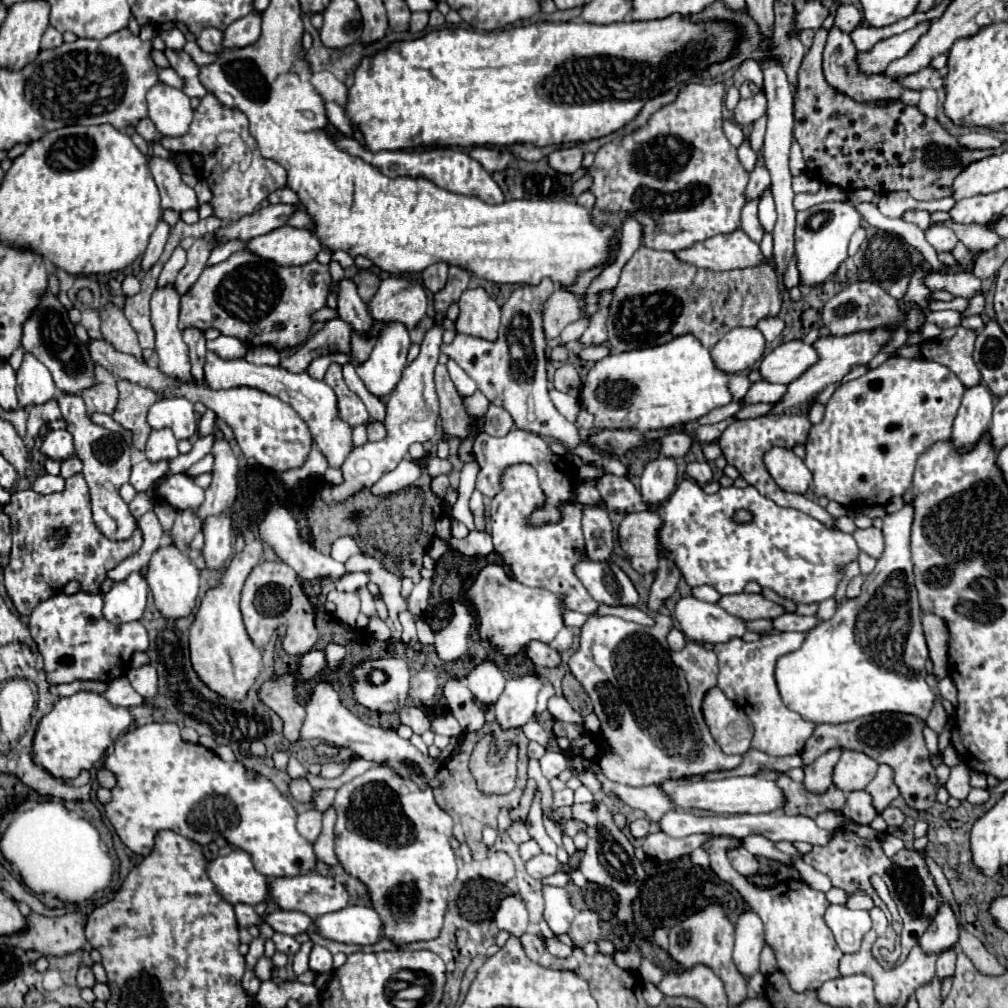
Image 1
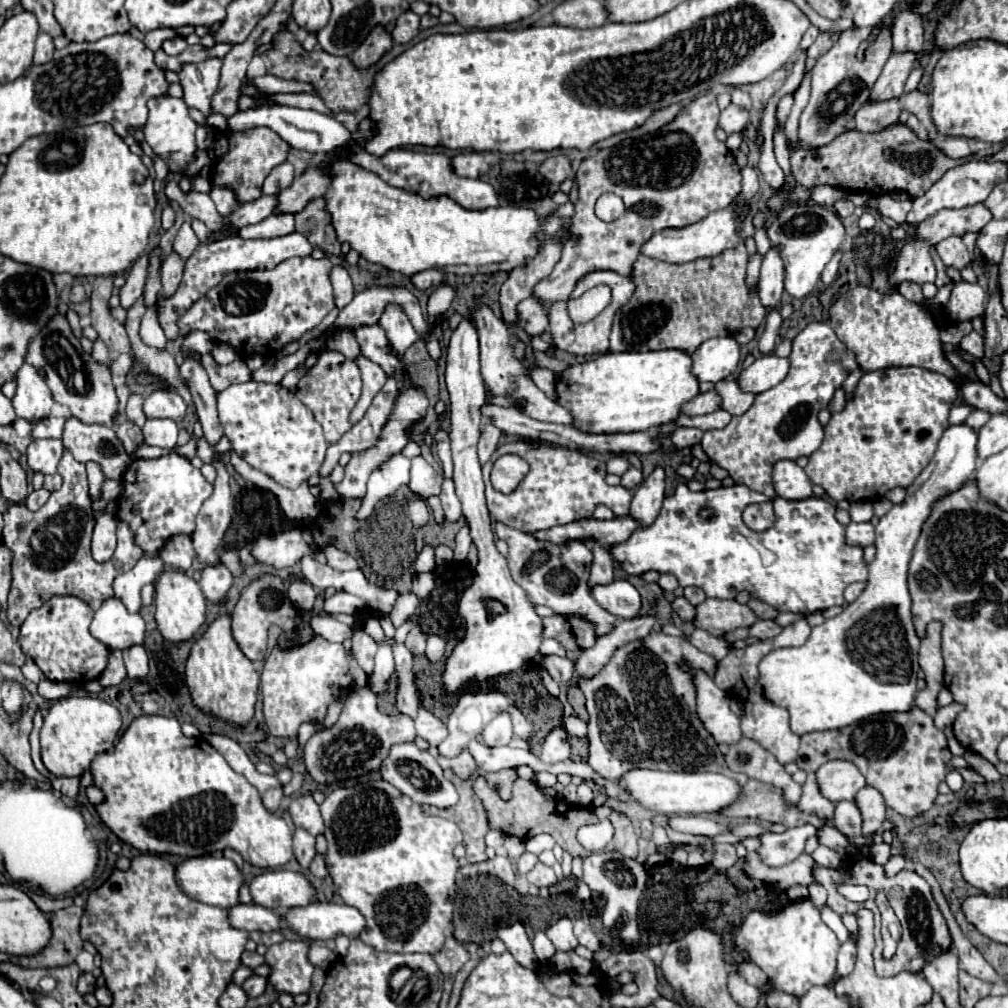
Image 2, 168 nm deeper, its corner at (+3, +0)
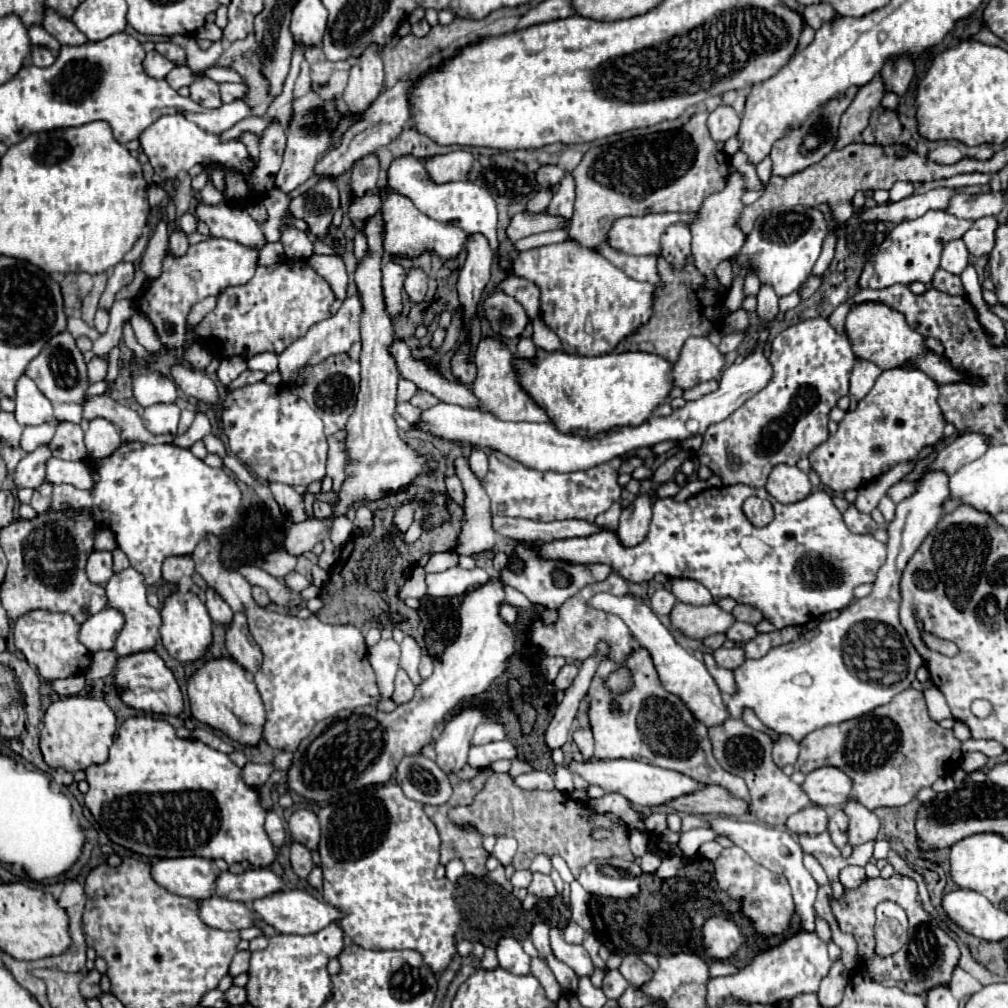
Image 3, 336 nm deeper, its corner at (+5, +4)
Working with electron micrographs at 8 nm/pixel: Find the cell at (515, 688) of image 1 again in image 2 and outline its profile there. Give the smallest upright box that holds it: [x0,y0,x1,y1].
[483,713,511,747]

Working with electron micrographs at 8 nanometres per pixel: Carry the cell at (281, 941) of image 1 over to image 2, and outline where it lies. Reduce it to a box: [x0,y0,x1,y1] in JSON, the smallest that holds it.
[265,941,315,993]

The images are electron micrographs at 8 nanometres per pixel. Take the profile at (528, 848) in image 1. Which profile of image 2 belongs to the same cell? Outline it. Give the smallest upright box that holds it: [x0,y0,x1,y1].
[517,853,537,875]

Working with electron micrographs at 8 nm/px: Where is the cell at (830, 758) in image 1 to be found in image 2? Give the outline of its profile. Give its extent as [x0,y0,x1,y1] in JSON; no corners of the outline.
[797,773,835,821]

